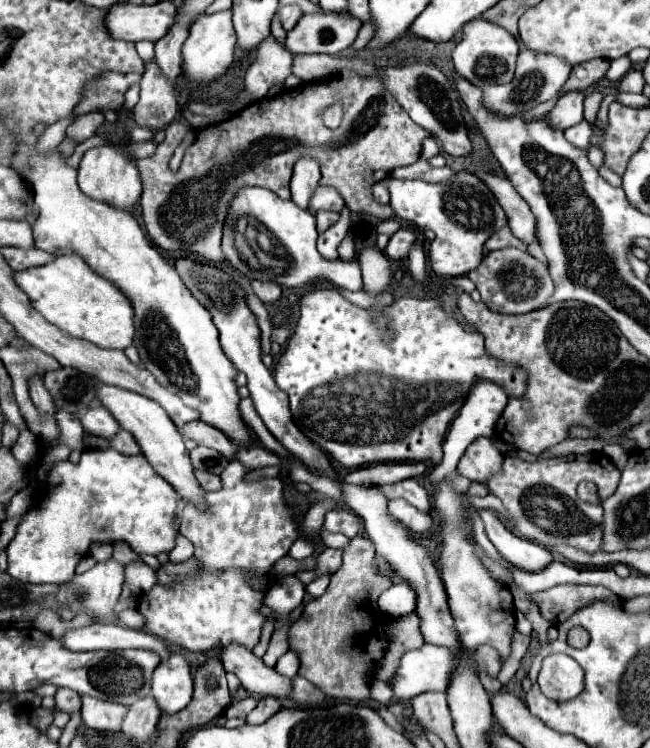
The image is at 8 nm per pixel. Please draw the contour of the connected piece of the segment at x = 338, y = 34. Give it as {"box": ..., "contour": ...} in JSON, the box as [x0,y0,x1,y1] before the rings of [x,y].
{"box":[286,11,360,55],"contour":[[[318,11],[304,15],[294,29],[288,31],[286,49],[292,55],[308,53],[328,53],[336,55],[356,41],[360,19],[350,13],[338,11]]]}

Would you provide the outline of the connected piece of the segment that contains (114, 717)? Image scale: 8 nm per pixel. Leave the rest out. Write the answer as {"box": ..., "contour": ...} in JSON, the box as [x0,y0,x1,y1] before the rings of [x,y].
{"box":[82,695,128,731],"contour":[[[82,695],[82,723],[94,731],[120,731],[128,707]]]}

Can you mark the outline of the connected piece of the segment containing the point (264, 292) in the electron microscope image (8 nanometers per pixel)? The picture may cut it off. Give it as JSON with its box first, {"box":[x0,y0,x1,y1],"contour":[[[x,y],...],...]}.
{"box":[252,281,282,303],"contour":[[[252,281],[252,289],[256,291],[256,297],[258,297],[262,303],[274,303],[274,301],[280,299],[280,295],[282,295],[280,285],[274,285],[274,283]]]}

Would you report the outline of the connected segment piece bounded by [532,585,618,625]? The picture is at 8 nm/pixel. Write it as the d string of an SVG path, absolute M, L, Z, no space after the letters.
M558 585L540 593L534 593L532 599L542 611L542 617L554 625L564 623L576 609L588 605L596 599L618 599L606 587L586 587L586 585Z

